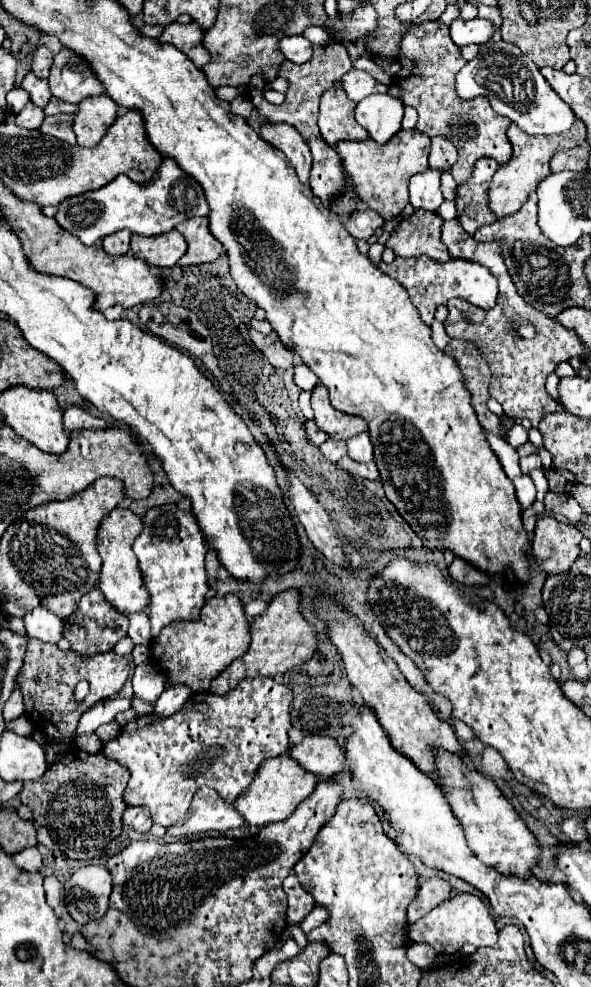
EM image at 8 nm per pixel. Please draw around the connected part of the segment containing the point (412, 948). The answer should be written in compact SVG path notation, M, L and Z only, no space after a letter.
M409 943L407 945L407 959L417 965L419 969L429 967L439 959L439 953L433 951L433 947L427 947L425 943Z

